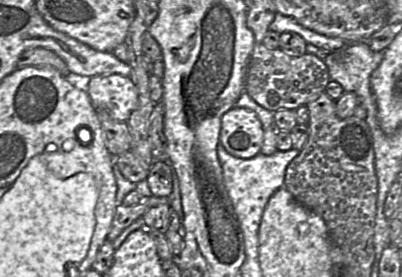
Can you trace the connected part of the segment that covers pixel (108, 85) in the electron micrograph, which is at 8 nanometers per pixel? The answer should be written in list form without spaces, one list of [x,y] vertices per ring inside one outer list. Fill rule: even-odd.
[[[93,76],[89,79],[87,93],[98,115],[99,112],[106,112],[116,121],[127,122],[137,108],[138,88],[128,76]]]

